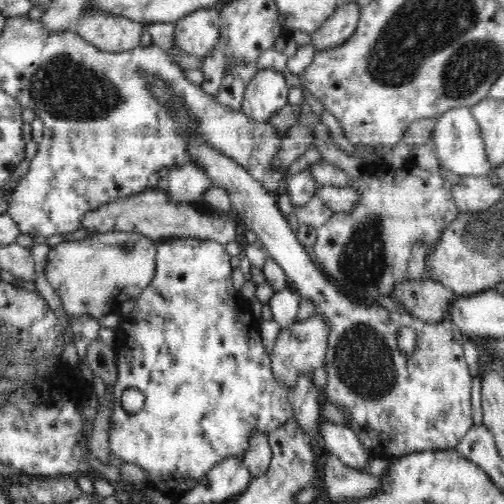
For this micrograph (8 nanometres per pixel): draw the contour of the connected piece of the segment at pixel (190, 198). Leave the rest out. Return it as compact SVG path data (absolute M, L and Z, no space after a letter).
M192 161L169 172L168 197L176 203L201 203L211 187L209 175Z

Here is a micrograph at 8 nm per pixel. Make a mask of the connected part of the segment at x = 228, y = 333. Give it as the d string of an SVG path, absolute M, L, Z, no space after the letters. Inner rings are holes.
M179 237L168 240L168 242L157 242L156 248L156 270L150 284L142 290L136 298L136 305L133 310L124 318L123 322L116 328L118 339L114 342L116 347L117 358L117 377L114 385L114 404L111 410L110 422L111 427L108 431L109 448L124 462L131 462L140 469L144 469L148 473L146 478L146 486L150 489L163 492L166 496L177 499L182 494L187 493L196 483L207 474L211 468L218 462L228 457L242 457L248 448L248 439L254 430L260 430L266 435L270 434L275 428L284 425L286 421L294 417L293 404L290 401L291 390L278 382L273 377L271 362L267 350L264 348L261 336L256 338L258 328L252 332L252 328L248 330L246 324L242 324L242 320L236 320L236 302L240 300L241 295L232 285L232 264L231 257L226 252L226 248L222 244L212 240L203 240L190 237ZM126 389L138 389L145 397L144 407L139 412L127 412L121 405L120 397Z

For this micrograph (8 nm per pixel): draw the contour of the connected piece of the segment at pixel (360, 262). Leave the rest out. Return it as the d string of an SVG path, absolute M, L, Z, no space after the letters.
M392 168L388 172L378 172L372 176L362 176L352 179L348 188L354 188L360 198L354 209L348 212L337 212L316 229L317 240L314 244L313 259L320 270L338 284L338 287L348 296L373 305L373 298L380 294L390 296L394 285L406 278L407 263L412 256L412 248L419 239L427 240L427 245L435 240L440 242L443 230L451 224L459 213L452 196L454 185L450 180L444 180L437 172L428 172L424 168L414 168L414 172L403 168Z

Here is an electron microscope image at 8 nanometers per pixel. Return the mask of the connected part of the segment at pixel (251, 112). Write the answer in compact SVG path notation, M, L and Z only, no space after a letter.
M261 69L246 86L242 110L247 118L270 124L270 118L288 103L288 90L286 77L281 72Z

